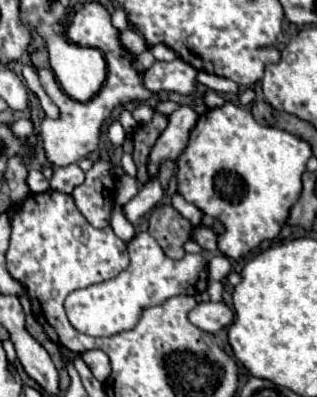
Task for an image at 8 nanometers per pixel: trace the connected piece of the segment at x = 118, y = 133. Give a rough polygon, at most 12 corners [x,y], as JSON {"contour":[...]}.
{"contour":[[118,121],[108,127],[108,139],[114,147],[124,143],[124,131]]}

